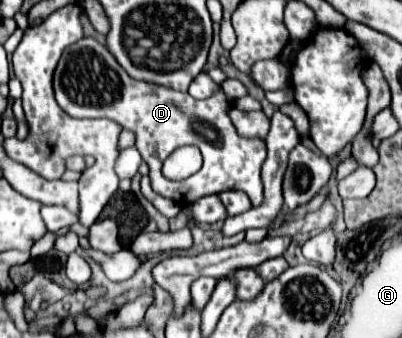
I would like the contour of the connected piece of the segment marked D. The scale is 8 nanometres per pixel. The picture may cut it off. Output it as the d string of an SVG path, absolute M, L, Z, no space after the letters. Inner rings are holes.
M81 38L75 44L71 44L69 48L65 48L65 52L55 68L55 74L53 74L53 90L55 90L57 104L69 116L73 116L73 118L109 118L109 120L117 122L121 128L131 130L135 134L135 148L141 152L143 160L149 166L151 188L157 194L171 198L177 204L187 204L189 196L191 196L191 204L193 204L195 200L209 196L209 194L219 194L225 190L243 190L251 198L253 206L263 202L261 166L267 156L265 142L261 138L243 138L237 134L237 130L229 118L231 100L223 94L223 90L219 90L217 94L213 94L207 100L195 100L187 92L177 92L171 88L161 88L155 84L147 84L147 82L139 82L135 78L129 78L129 74L117 64L117 60L111 56L111 52L93 38ZM187 144L199 148L199 152L203 156L201 170L181 182L167 180L161 174L161 166L163 166L165 158L175 148L187 146Z

